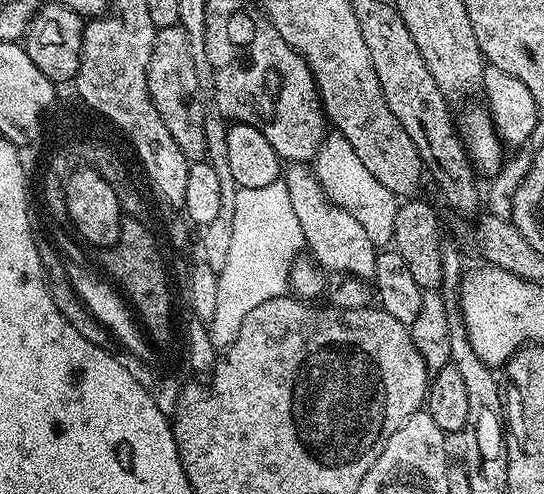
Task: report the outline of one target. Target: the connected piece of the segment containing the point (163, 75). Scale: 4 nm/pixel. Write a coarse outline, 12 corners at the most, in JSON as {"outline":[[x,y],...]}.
{"outline":[[180,25],[157,30],[148,91],[189,160],[205,157],[202,85]]}

